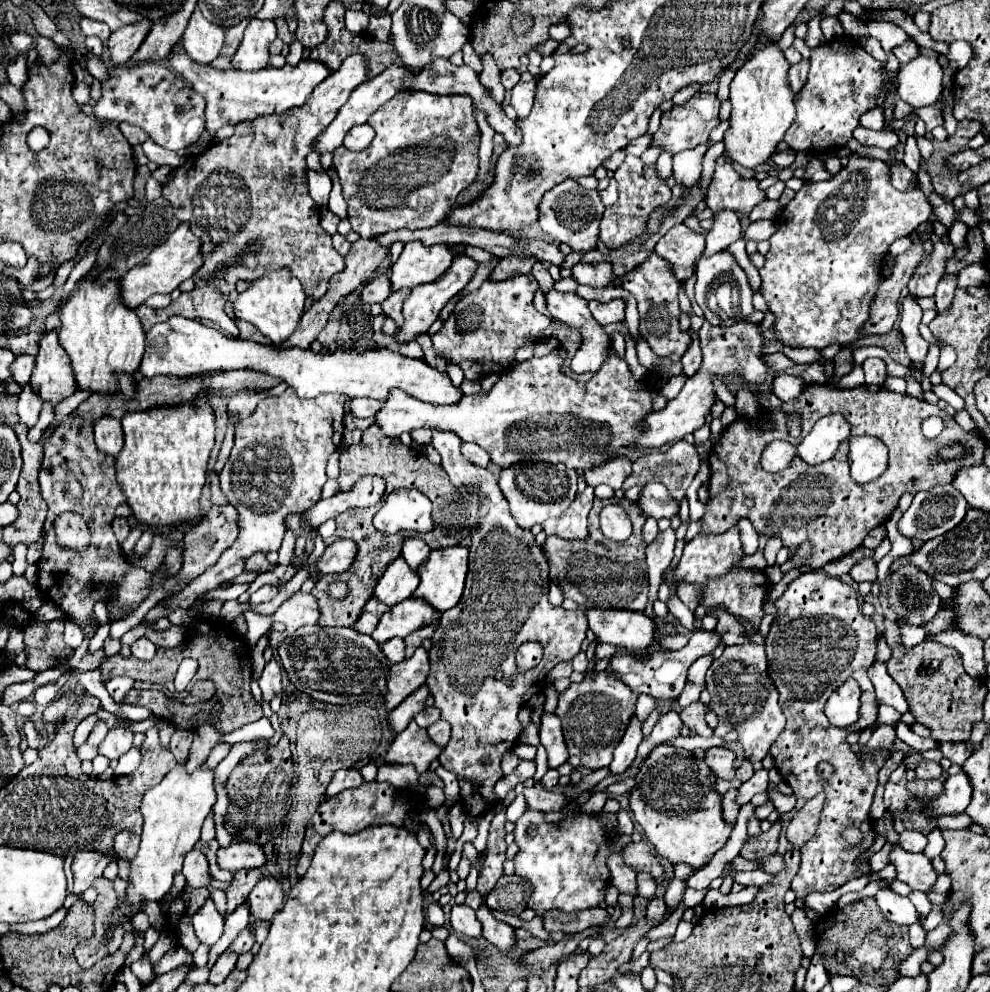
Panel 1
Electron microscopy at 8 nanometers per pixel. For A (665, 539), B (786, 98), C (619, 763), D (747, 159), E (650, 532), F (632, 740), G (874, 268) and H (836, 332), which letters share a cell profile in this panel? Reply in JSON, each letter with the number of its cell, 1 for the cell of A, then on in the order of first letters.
{"A":1,"B":2,"C":3,"D":2,"E":4,"F":3,"G":5,"H":5}

